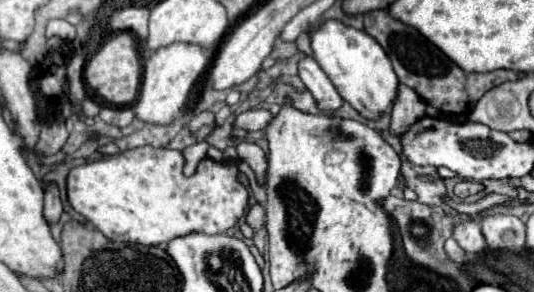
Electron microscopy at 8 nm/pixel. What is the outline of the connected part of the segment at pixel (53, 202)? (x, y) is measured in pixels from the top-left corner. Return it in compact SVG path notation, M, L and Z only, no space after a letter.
M52 182L46 188L46 200L44 200L44 216L48 222L56 222L62 214L62 200L60 200L60 188Z

